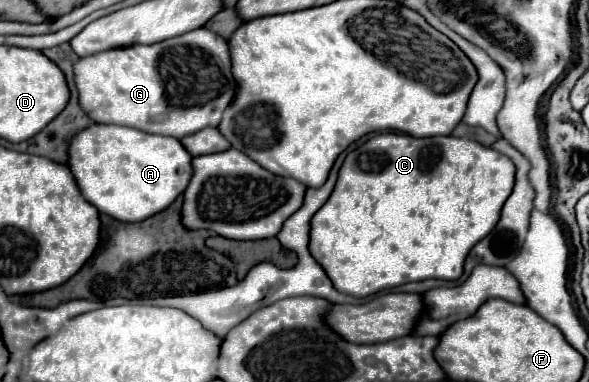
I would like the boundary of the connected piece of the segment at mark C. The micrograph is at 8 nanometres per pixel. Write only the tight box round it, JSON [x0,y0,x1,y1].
[310,134,516,298]

